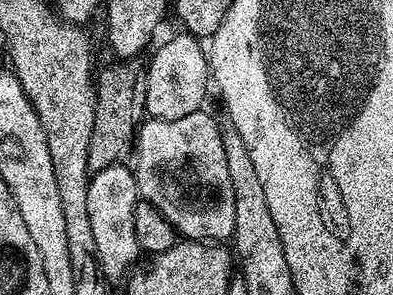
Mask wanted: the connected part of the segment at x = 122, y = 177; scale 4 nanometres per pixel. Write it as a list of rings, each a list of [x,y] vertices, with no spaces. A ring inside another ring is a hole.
[[[127,164],[97,169],[88,178],[87,210],[91,230],[94,233],[96,261],[105,278],[120,277],[125,272],[124,277],[136,265],[134,264],[136,256],[141,256],[142,250],[138,239],[135,237],[134,225],[137,200],[136,179],[133,170]]]

